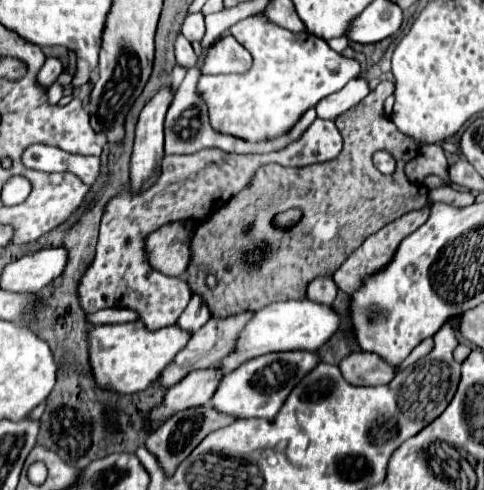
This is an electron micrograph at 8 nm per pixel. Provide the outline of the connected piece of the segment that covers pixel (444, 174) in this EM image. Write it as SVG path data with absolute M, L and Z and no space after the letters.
M440 145L424 147L418 153L418 157L406 164L405 172L413 182L422 183L428 175L436 175L450 185L448 163L446 163L446 157L444 157L444 151L442 151Z

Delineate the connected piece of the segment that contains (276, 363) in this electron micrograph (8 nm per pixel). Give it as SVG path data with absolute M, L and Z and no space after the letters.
M286 351L286 353L268 353L266 357L254 357L254 361L246 361L234 371L226 373L220 387L216 389L212 397L212 405L220 413L228 413L234 417L262 417L262 419L274 419L284 405L286 397L320 363L318 353L306 353L306 351Z

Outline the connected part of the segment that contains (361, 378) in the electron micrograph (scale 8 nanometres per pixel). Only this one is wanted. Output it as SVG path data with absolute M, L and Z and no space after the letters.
M350 353L340 361L344 379L352 385L386 385L396 377L396 367L374 353Z

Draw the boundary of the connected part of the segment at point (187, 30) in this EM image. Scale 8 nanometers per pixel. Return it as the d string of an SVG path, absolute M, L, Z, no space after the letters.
M194 13L194 15L188 15L184 25L182 25L182 35L194 43L194 41L202 41L206 33L206 27L204 27L204 15L202 13Z

